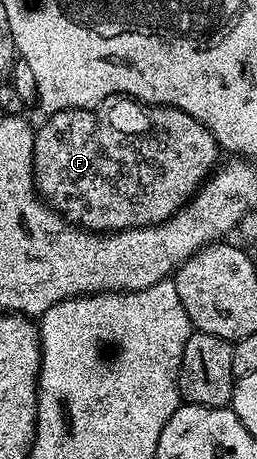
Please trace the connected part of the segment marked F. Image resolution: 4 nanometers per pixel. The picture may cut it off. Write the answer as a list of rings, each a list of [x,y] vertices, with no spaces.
[[[115,96],[105,98],[99,106],[92,110],[56,110],[49,115],[50,118],[41,127],[37,127],[34,135],[34,186],[38,190],[38,196],[67,222],[81,226],[84,230],[95,232],[113,232],[115,230],[131,230],[141,226],[155,226],[161,222],[167,222],[175,212],[181,210],[187,202],[193,198],[202,183],[214,173],[219,165],[220,147],[212,132],[200,120],[188,116],[188,112],[177,110],[171,106],[147,106],[136,98]]]

